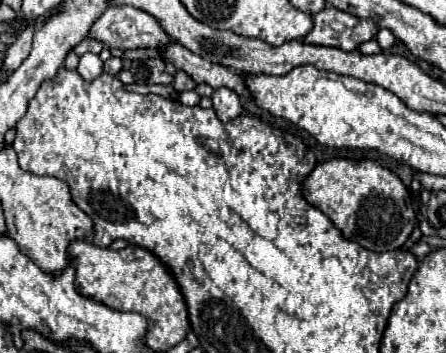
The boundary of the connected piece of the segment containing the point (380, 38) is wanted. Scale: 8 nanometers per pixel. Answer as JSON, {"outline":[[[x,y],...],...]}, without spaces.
{"outline":[[[379,29],[377,35],[375,35],[375,41],[379,43],[381,49],[389,49],[395,43],[395,37],[393,37],[393,33],[389,29]]]}

